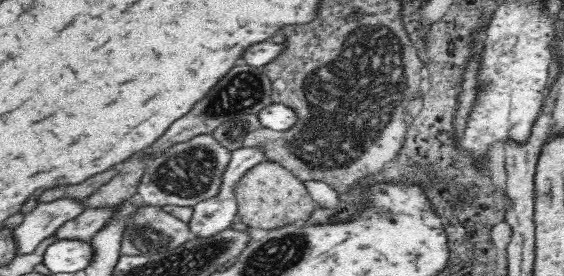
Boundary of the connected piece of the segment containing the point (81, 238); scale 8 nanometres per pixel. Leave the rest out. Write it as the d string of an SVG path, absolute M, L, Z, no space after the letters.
M114 208L104 210L84 210L81 215L63 223L53 234L56 242L70 240L72 242L89 243L99 229L114 215Z

